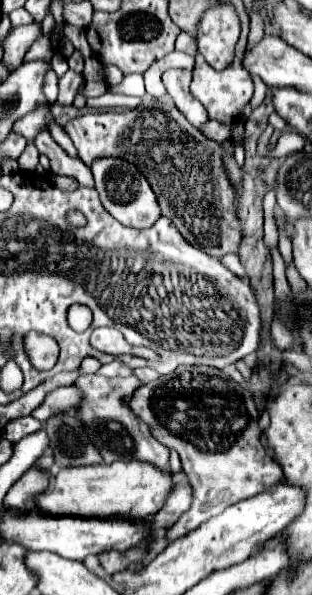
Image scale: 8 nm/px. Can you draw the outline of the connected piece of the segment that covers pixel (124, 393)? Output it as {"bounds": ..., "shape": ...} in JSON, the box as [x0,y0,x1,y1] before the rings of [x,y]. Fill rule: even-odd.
{"bounds":[75,374,169,470],"shape":[[[89,374],[89,376],[79,376],[75,380],[75,386],[83,392],[83,400],[79,402],[77,408],[83,420],[83,428],[87,428],[87,436],[95,444],[95,448],[99,448],[99,454],[103,456],[105,464],[111,464],[115,460],[127,460],[127,462],[141,460],[155,464],[161,470],[169,468],[169,450],[151,436],[149,426],[143,424],[129,408],[129,400],[133,392],[139,386],[143,386],[137,376],[103,378]]]}

